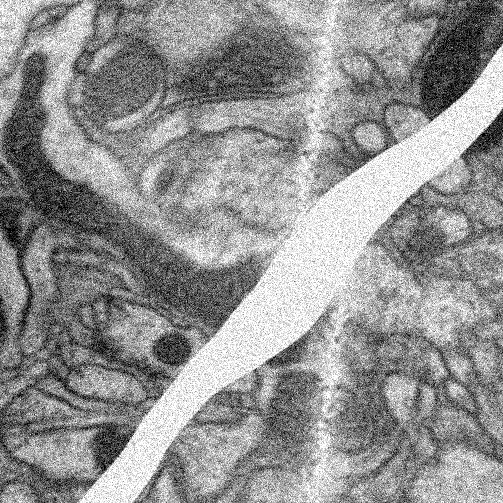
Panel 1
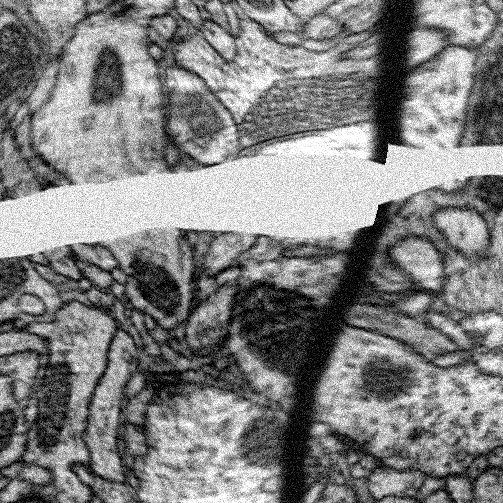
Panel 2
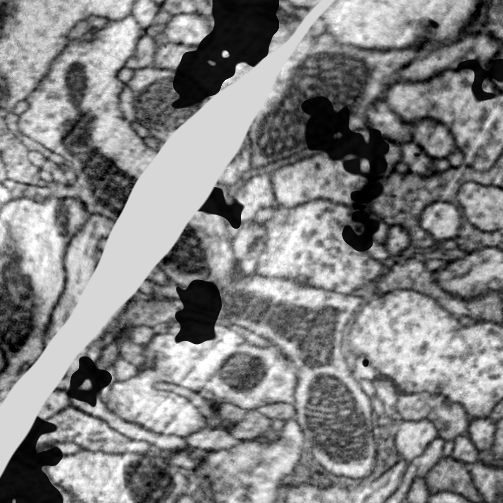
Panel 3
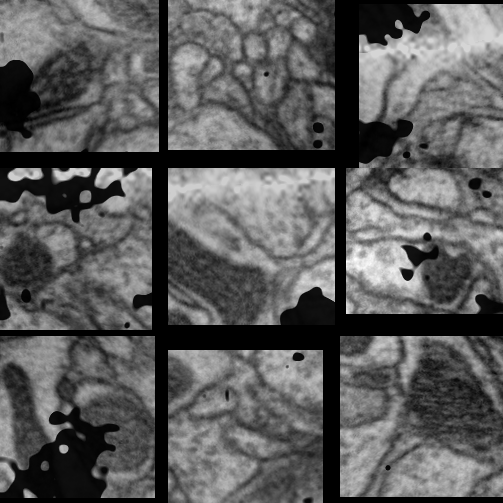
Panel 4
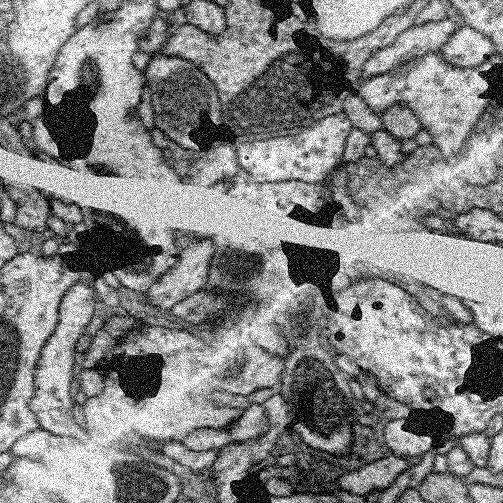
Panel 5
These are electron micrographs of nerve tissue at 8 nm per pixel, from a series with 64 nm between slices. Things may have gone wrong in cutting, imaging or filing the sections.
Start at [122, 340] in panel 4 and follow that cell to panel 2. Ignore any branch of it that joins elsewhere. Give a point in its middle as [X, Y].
[218, 39]

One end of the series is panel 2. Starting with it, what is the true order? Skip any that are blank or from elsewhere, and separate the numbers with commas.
2, 5, 3, 1, 4

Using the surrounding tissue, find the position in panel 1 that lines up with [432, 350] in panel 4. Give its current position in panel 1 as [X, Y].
[292, 380]

